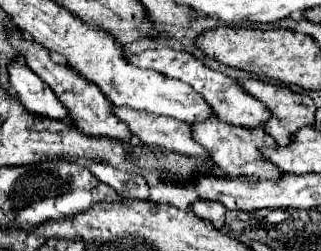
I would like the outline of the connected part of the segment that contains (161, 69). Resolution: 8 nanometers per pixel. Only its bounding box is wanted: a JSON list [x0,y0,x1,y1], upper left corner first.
[125,47,269,127]

